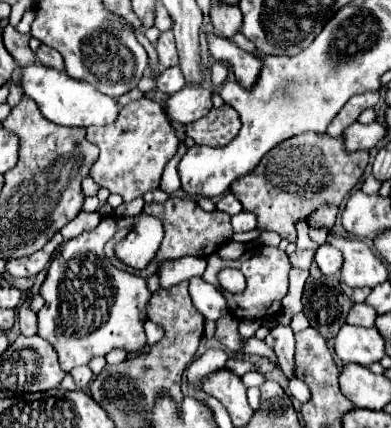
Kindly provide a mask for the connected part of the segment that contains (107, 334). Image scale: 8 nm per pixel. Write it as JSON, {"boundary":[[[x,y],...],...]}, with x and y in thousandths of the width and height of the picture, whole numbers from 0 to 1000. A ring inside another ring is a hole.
{"boundary":[[[368,500],[261,509],[251,537],[174,561],[128,612],[118,654],[102,673],[118,710],[97,729],[97,785],[138,808],[164,869],[215,855],[246,832],[271,832],[292,813],[327,827],[358,827],[368,818],[373,706],[384,701],[373,650],[297,631],[266,591],[269,570],[297,537],[327,526],[343,530],[358,509],[373,514]]]}

